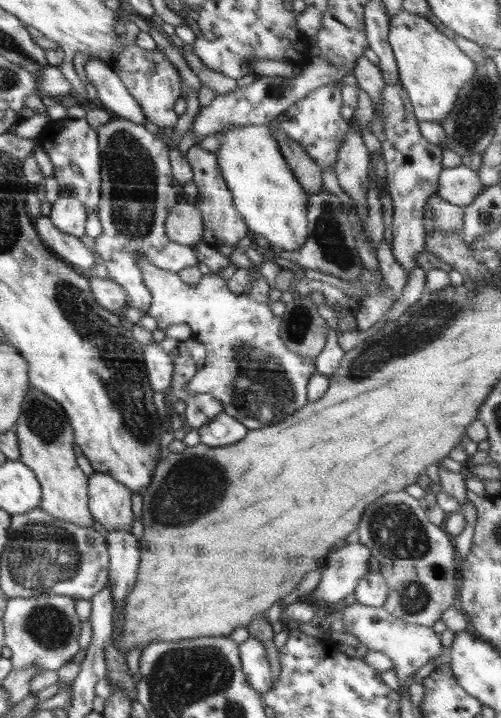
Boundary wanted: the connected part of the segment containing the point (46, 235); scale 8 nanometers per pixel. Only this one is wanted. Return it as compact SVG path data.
M41 214L38 221L33 224L41 242L59 259L86 275L96 266L93 252L84 247L76 236L56 230L56 226L52 225L48 217Z

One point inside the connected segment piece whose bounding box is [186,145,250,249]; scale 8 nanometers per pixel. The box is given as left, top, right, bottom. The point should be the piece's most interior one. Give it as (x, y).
(224, 226)

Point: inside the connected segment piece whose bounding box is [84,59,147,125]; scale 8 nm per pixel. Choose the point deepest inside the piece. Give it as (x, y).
(112, 94)

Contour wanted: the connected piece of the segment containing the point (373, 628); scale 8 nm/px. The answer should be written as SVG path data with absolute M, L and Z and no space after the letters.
M360 603L344 605L342 617L346 632L358 638L369 650L380 651L392 660L393 670L400 683L400 691L409 691L413 684L412 676L428 662L444 655L440 634L432 627L420 626L392 616L384 607L366 606Z

